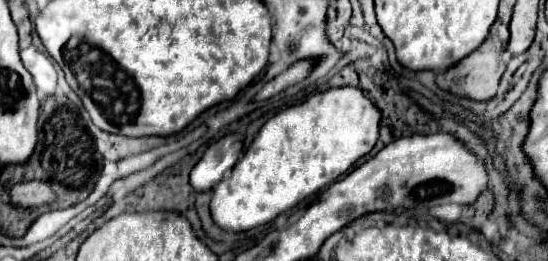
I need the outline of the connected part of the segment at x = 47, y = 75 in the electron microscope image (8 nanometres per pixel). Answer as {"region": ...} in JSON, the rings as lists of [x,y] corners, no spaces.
{"region":[[[32,45],[28,49],[22,49],[20,57],[22,57],[22,63],[28,69],[28,73],[34,77],[34,85],[38,87],[38,91],[42,91],[46,95],[54,93],[56,69],[54,69],[52,61]]]}

